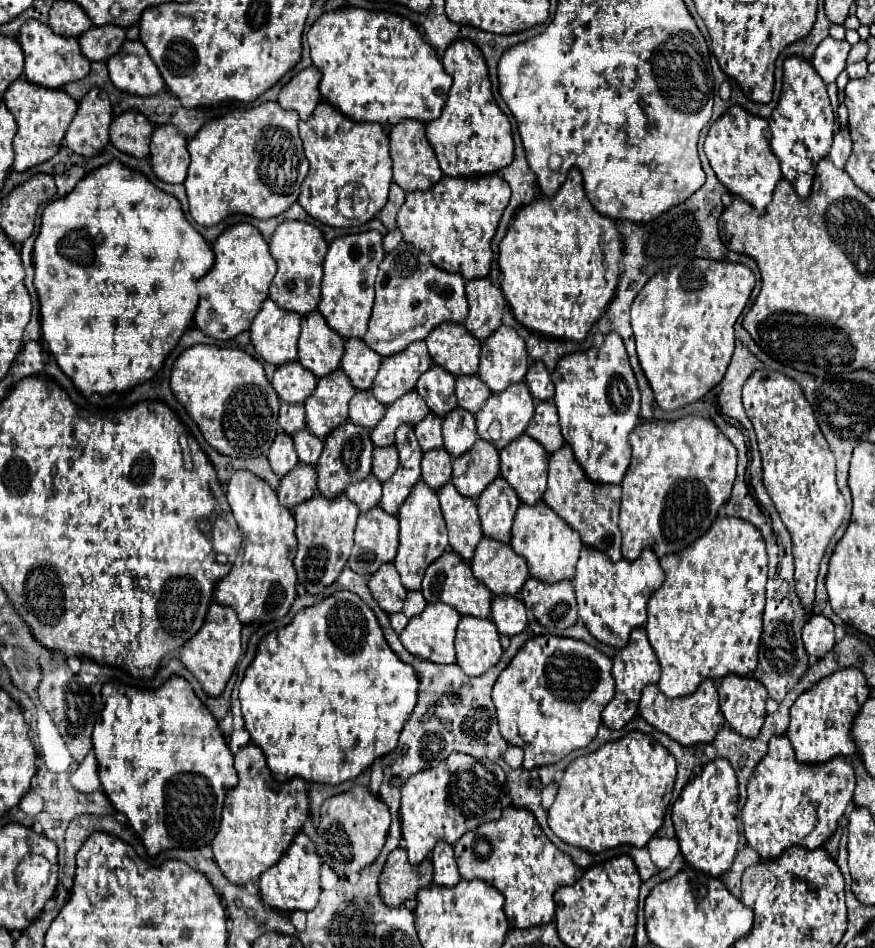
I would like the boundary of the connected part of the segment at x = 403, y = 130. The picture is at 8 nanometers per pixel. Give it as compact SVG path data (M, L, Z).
M405 120L397 126L393 126L389 132L389 142L391 142L391 158L393 158L393 182L399 184L405 192L429 190L431 186L435 186L435 182L439 182L443 178L435 152L431 148L431 144L427 142L423 122Z

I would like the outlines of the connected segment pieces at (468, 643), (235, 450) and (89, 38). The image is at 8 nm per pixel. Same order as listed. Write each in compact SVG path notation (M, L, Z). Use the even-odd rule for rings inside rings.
M463 616L455 638L457 664L467 676L479 676L495 666L503 654L499 632L489 618Z
M197 344L183 350L183 354L175 360L171 370L171 390L175 398L185 406L193 422L199 426L209 446L219 450L219 454L223 456L255 458L259 454L267 454L267 446L271 446L271 442L275 440L275 434L279 432L279 424L277 424L279 396L267 382L261 362L243 350L217 348L217 346L205 346L205 344Z
M113 24L107 26L93 26L91 30L87 30L81 38L81 52L83 56L87 56L91 62L99 62L99 60L107 60L111 58L111 54L117 54L119 48L125 42L125 30Z

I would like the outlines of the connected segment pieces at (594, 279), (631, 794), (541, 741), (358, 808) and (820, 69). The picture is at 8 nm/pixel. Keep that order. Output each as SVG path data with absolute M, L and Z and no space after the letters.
M571 168L565 184L553 198L541 196L535 202L521 208L513 218L499 246L499 268L503 274L501 290L509 302L513 316L523 326L527 326L527 330L535 330L537 334L545 334L551 338L581 342L615 296L621 272L621 256L623 242L615 228L615 222L599 214L591 206L583 190L581 172L577 168Z
M637 730L629 732L627 736L615 742L607 742L599 750L581 756L567 766L563 780L559 782L555 802L549 808L549 826L563 842L583 848L589 854L597 854L621 844L643 848L663 824L673 784L675 784L675 758L663 746L659 746L659 742L645 736L643 732Z
M535 636L527 642L511 664L501 672L493 686L493 704L497 708L501 736L523 748L523 768L547 766L559 762L563 756L577 748L585 748L601 724L601 712L615 694L615 680L611 676L611 660L587 642L563 636Z
M355 786L349 792L337 794L323 802L321 822L317 828L317 854L329 864L339 878L357 876L365 866L371 866L379 856L389 832L389 808L365 786Z
M825 38L813 56L813 68L821 76L825 84L835 82L835 78L845 70L847 66L847 54L849 54L849 42L847 40L835 40Z

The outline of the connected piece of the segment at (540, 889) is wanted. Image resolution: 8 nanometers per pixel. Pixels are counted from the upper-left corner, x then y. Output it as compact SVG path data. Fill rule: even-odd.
M515 806L505 808L497 822L487 822L463 834L455 844L455 860L461 878L479 878L505 896L505 916L511 926L521 930L553 922L555 890L577 880L577 866L571 858L551 844L529 810Z

